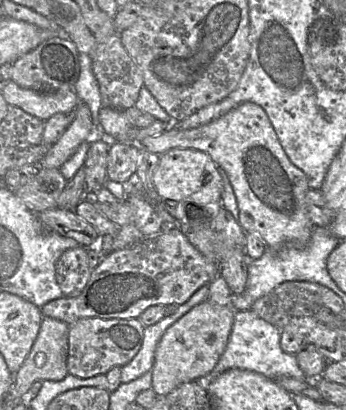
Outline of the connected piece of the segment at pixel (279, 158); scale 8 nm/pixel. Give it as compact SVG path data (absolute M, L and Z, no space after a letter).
M244 102L221 117L197 128L180 130L169 128L156 136L146 137L138 143L126 141L128 132L135 128L129 121L125 110L116 110L102 106L98 122L104 135L111 142L133 144L142 150L162 155L173 148L191 148L205 152L217 166L226 172L232 185L238 204L238 222L245 232L257 232L267 245L267 249L276 249L287 243L306 243L312 234L314 225L308 215L306 195L309 188L305 174L296 167L284 151L277 134L265 110L253 102Z

